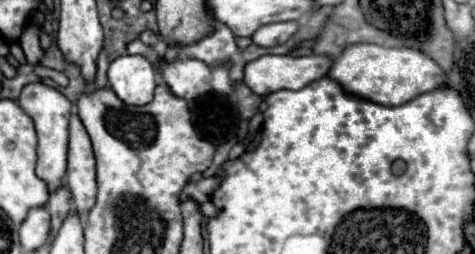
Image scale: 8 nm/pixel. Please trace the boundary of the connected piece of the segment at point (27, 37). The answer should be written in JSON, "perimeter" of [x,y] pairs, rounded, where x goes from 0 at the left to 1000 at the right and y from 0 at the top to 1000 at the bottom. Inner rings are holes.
{"perimeter":[[[69,91],[53,98],[53,114],[48,114],[44,146],[40,146],[40,169],[44,169],[48,209],[53,209],[53,224],[57,224],[61,248],[74,256],[74,248],[86,240],[91,193],[82,185],[82,106],[78,98],[69,98]]]}

